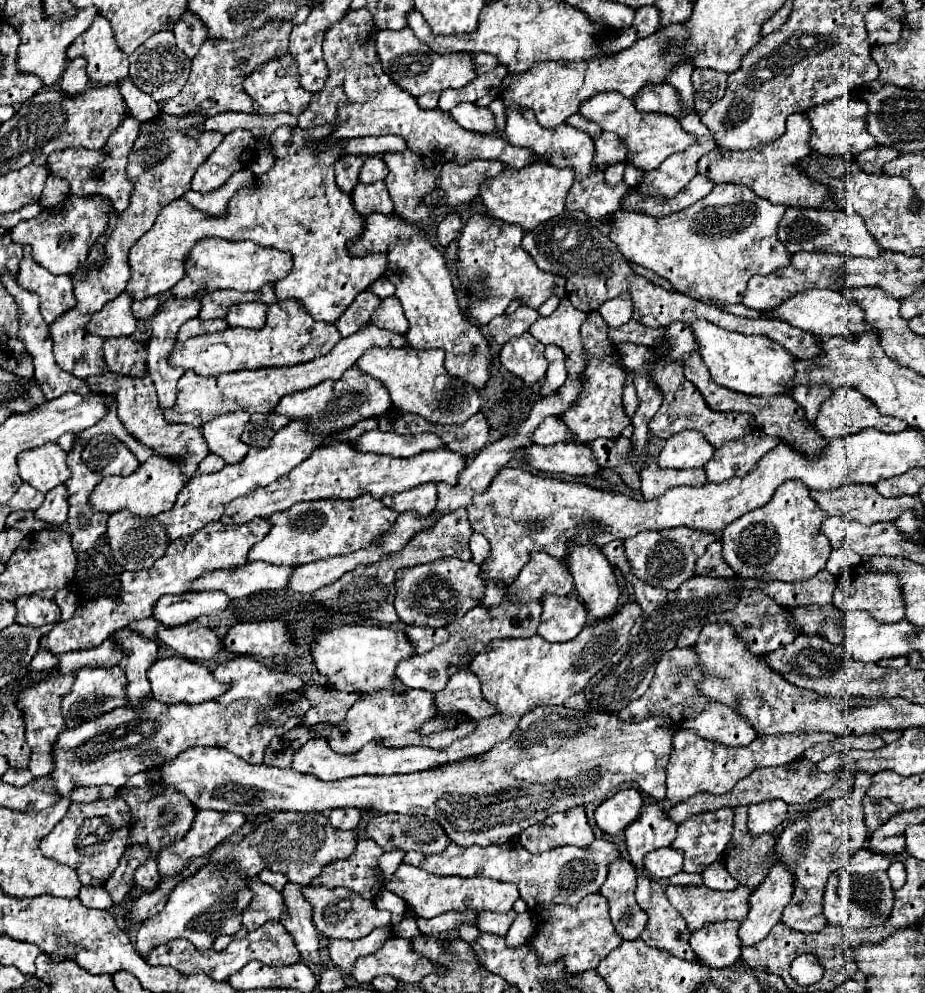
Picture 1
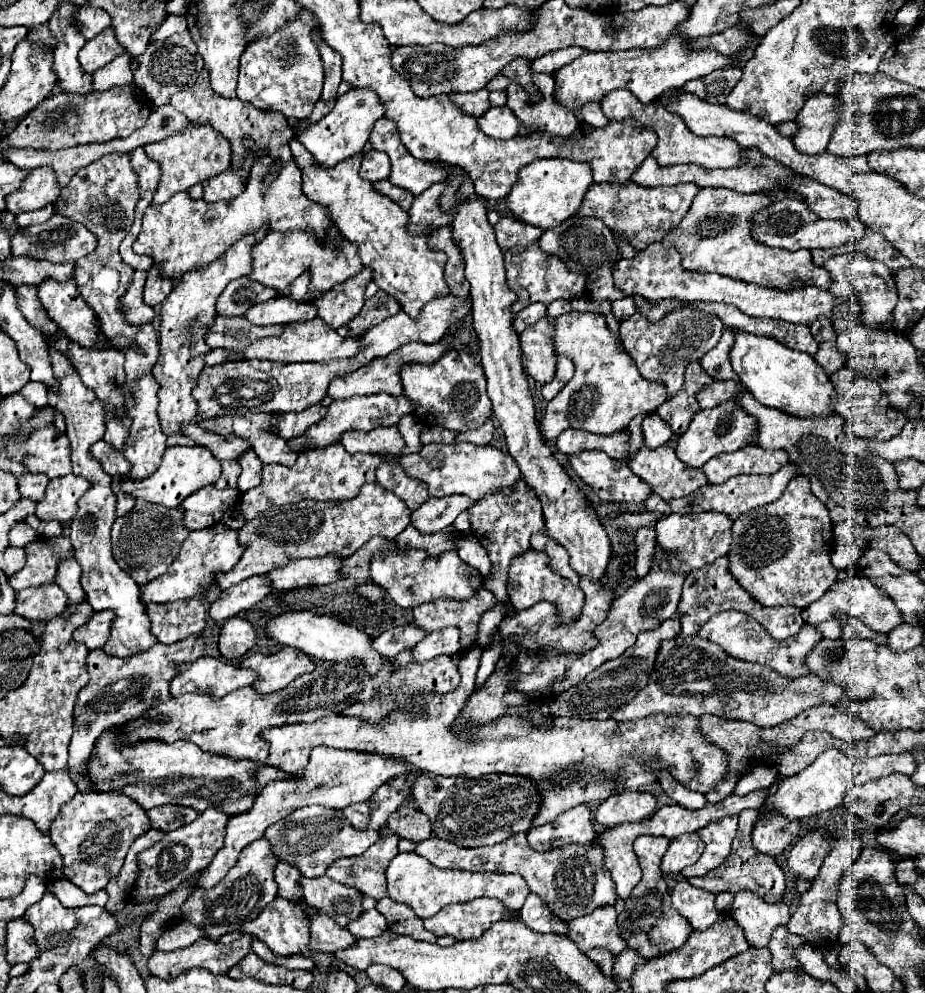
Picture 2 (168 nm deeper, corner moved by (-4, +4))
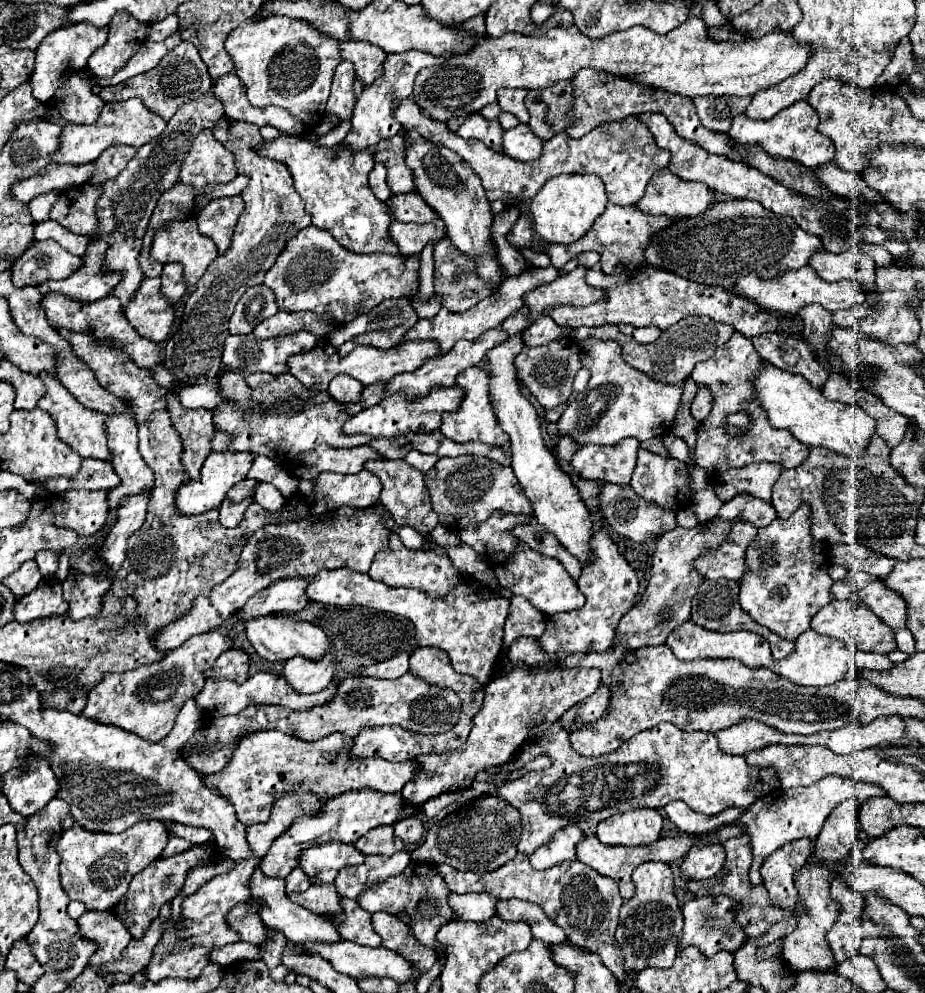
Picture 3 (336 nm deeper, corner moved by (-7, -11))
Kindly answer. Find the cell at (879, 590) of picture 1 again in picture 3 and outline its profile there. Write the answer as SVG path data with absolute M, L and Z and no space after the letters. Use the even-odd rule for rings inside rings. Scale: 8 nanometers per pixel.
M831 600L823 610L819 610L815 614L815 618L811 620L811 628L817 634L823 634L823 636L831 636L835 640L841 640L851 652L861 650L861 652L889 654L889 652L893 652L897 648L893 630L887 628L887 624L883 624L865 604L853 606L853 602L849 602L849 600L845 600L845 602Z

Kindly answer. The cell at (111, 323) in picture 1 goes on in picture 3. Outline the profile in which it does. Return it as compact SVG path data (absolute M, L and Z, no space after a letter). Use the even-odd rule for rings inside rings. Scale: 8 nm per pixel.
M143 278L137 292L123 306L129 324L143 336L163 342L175 322L175 304L161 294L161 278Z

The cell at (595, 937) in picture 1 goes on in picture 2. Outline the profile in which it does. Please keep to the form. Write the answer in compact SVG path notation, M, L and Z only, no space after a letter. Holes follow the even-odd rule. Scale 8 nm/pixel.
M614 905L596 907L592 913L568 921L566 935L582 953L588 953L590 949L608 949L608 953L616 955L626 947L626 941L620 937L620 929L616 925L616 917L618 913Z

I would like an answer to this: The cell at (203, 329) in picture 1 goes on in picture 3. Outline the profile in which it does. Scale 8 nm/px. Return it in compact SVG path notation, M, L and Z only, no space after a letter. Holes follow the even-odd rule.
M297 332L297 334L269 338L269 340L259 340L253 334L247 334L247 336L229 336L225 340L225 348L223 348L223 364L229 366L231 370L241 370L243 374L249 374L249 372L267 372L267 374L279 376L279 374L289 372L287 360L291 356L309 352L311 348L315 348L317 342L319 342L319 338L313 336L311 332Z

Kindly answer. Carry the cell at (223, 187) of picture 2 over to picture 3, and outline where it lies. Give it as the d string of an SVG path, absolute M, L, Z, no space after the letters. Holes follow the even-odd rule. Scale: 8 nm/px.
M233 196L213 200L197 214L199 232L209 236L217 244L219 254L227 252L227 248L231 246L231 236L235 232L235 224L241 212L243 212L243 198Z

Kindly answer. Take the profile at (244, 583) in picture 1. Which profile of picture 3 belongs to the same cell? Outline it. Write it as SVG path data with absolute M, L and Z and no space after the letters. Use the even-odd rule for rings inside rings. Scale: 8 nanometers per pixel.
M351 568L321 570L307 586L307 596L315 602L333 606L363 606L381 612L393 612L409 618L417 628L417 644L427 648L439 648L449 654L451 666L459 674L477 678L483 686L491 678L493 664L503 646L503 626L509 618L509 600L493 592L481 582L463 582L451 596L443 600L431 600L425 592L411 588L391 588L387 584L371 580L369 574L351 572Z

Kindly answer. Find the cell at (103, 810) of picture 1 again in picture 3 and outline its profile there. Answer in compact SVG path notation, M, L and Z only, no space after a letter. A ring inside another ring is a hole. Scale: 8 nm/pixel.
M157 820L137 822L121 834L93 834L81 826L73 826L65 830L57 842L57 852L61 856L61 886L71 900L85 902L87 910L109 910L123 898L131 878L161 858L167 838L165 824Z

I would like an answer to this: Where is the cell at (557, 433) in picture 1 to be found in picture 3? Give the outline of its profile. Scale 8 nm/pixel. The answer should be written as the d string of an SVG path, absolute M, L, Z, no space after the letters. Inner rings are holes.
M623 438L613 446L581 446L573 456L573 468L587 480L629 484L637 460L639 442Z

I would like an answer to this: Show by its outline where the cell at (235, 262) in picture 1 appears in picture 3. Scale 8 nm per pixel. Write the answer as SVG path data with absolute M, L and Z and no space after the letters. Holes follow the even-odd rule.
M303 228L287 242L279 260L265 274L265 286L277 296L277 304L287 312L319 312L351 322L387 298L409 298L419 290L419 254L355 254L339 246L327 230Z

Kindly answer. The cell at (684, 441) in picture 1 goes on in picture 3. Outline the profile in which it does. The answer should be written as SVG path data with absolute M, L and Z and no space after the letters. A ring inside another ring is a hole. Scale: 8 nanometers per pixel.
M735 332L731 336L731 340L723 346L719 346L717 352L709 360L699 362L693 368L691 378L695 380L695 384L707 386L713 394L713 408L711 408L709 416L697 428L697 446L693 450L693 460L699 468L709 470L709 476L713 476L713 478L719 476L719 472L725 472L725 470L731 470L731 468L743 468L743 466L749 466L753 462L763 462L763 460L765 462L777 462L783 468L795 468L809 456L809 448L803 442L795 440L795 436L791 436L787 430L771 428L767 414L763 412L763 408L761 408L761 404L755 396L755 386L753 386L755 384L755 372L759 368L763 368L763 364L765 362L755 352L751 340L741 336L739 332Z

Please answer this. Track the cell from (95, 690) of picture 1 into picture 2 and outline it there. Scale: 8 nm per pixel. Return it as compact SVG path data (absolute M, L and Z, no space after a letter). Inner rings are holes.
M188 637L188 641L178 641L172 645L152 645L146 653L138 653L136 657L112 657L102 649L90 651L86 663L90 681L84 689L80 689L74 705L74 735L70 741L70 757L68 757L68 771L72 779L78 783L84 779L84 765L92 753L92 745L108 725L126 723L128 719L140 717L150 705L168 701L168 685L176 675L176 663L186 663L190 659L198 659L204 655L204 639L202 637Z

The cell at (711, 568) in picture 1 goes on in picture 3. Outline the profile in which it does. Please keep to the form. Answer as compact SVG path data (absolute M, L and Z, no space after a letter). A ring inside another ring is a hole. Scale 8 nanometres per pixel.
M705 580L697 594L693 596L693 610L691 610L691 620L695 624L699 624L701 628L705 630L715 630L715 632L737 632L737 630L747 630L747 632L755 632L763 638L767 638L769 646L771 646L771 652L773 652L773 660L781 660L785 658L793 648L795 648L795 642L787 642L779 636L775 636L771 630L755 624L751 620L751 616L747 616L747 612L743 612L741 604L739 604L739 584L733 582L733 580Z

